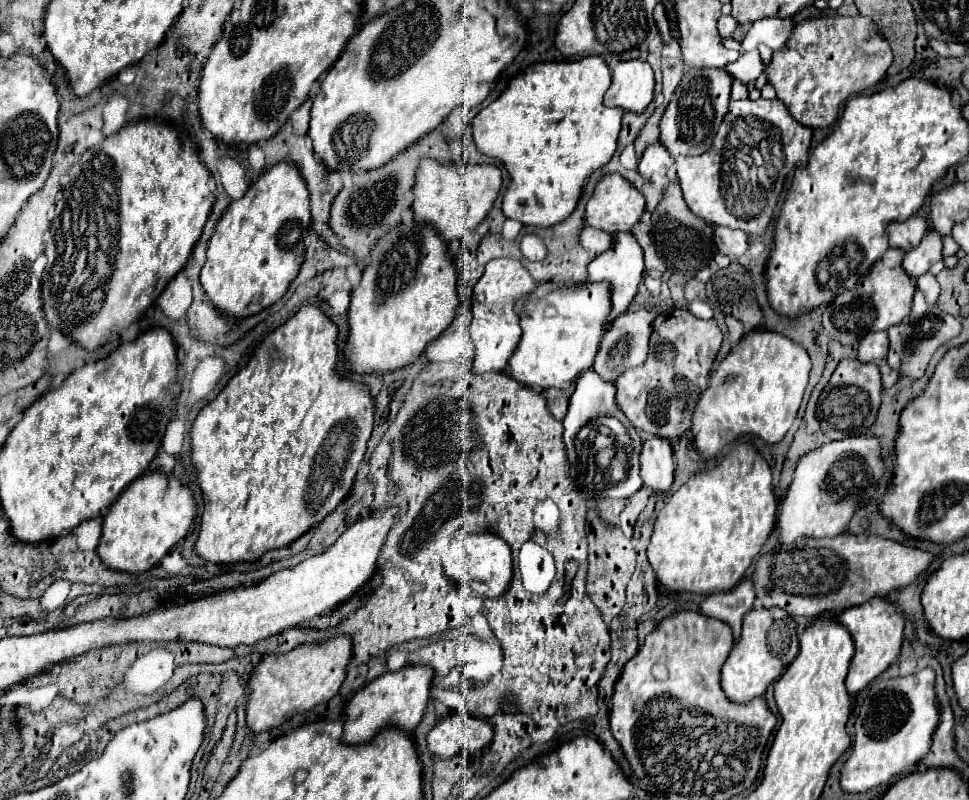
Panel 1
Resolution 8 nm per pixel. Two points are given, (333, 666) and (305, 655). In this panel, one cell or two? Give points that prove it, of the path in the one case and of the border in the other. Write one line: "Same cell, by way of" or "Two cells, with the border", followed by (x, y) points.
Same cell, by way of (320, 658)

